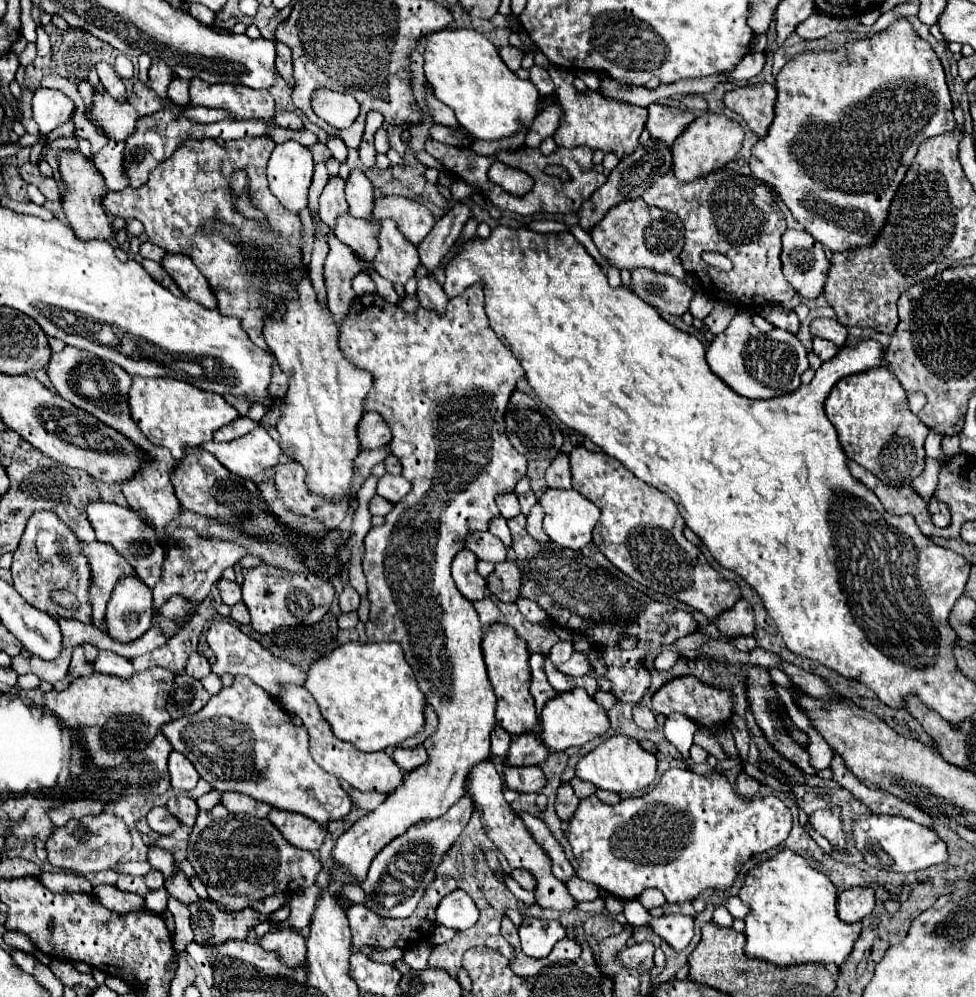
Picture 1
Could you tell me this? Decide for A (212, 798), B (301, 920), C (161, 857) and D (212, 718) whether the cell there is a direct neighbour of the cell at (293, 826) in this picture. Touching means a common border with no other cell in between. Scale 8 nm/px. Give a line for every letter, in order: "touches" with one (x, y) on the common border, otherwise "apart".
A: apart
B: apart
C: apart
D: touches (300, 814)

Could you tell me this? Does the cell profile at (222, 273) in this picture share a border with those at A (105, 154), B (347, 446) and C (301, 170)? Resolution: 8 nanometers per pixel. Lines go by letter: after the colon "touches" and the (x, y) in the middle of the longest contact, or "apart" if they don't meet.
A: touches (118, 190)
B: touches (285, 312)
C: touches (270, 189)

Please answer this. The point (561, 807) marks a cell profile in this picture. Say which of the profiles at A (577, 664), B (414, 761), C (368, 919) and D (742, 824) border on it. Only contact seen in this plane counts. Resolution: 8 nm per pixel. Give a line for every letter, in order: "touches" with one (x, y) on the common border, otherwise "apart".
A: apart
B: apart
C: apart
D: touches (573, 812)

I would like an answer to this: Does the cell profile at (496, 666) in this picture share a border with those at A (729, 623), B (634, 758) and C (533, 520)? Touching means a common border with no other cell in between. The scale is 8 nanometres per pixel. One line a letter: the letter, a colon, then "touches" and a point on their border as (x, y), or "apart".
A: apart
B: apart
C: apart

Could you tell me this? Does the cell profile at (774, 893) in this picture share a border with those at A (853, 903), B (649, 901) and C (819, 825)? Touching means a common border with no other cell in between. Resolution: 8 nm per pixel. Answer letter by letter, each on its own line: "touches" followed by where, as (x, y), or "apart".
A: touches (838, 915)
B: apart
C: apart

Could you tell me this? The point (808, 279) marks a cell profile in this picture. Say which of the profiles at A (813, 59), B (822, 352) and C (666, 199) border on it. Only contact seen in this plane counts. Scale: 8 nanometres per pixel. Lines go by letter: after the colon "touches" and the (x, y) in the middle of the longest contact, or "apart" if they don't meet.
A: touches (814, 237)
B: apart
C: touches (781, 264)

